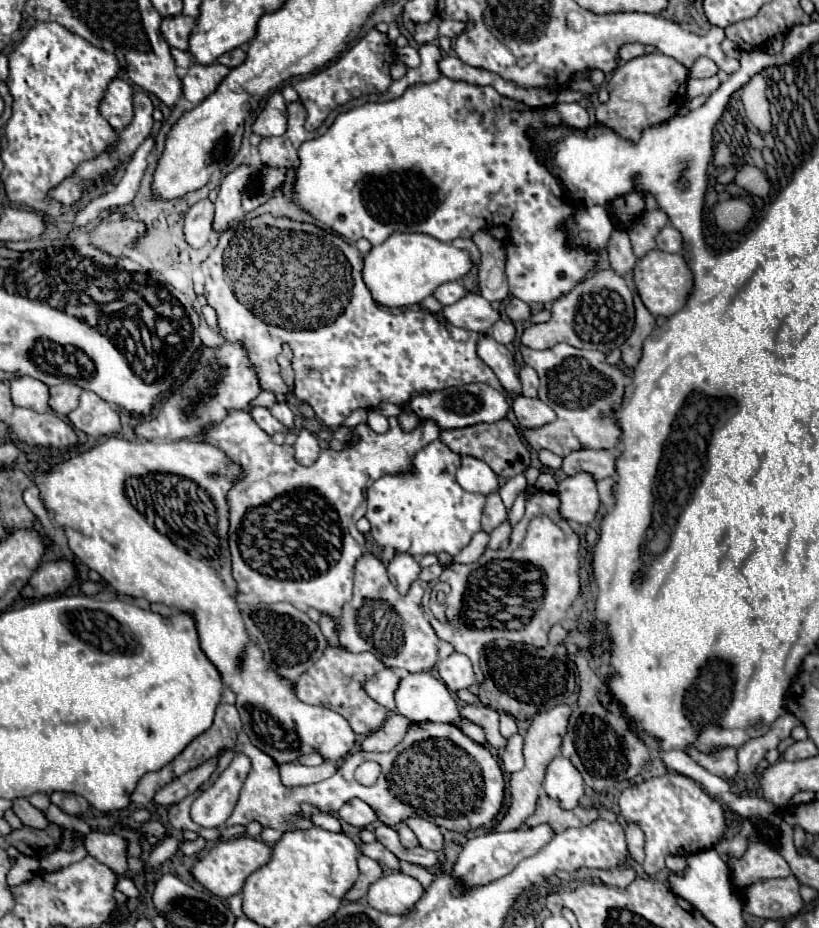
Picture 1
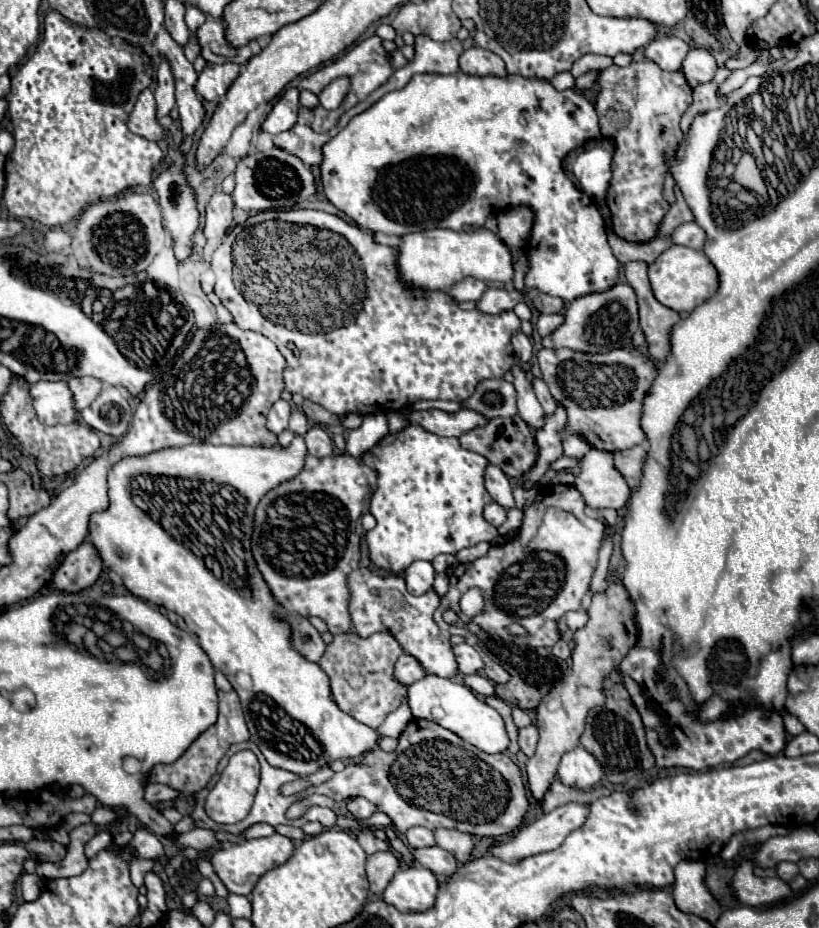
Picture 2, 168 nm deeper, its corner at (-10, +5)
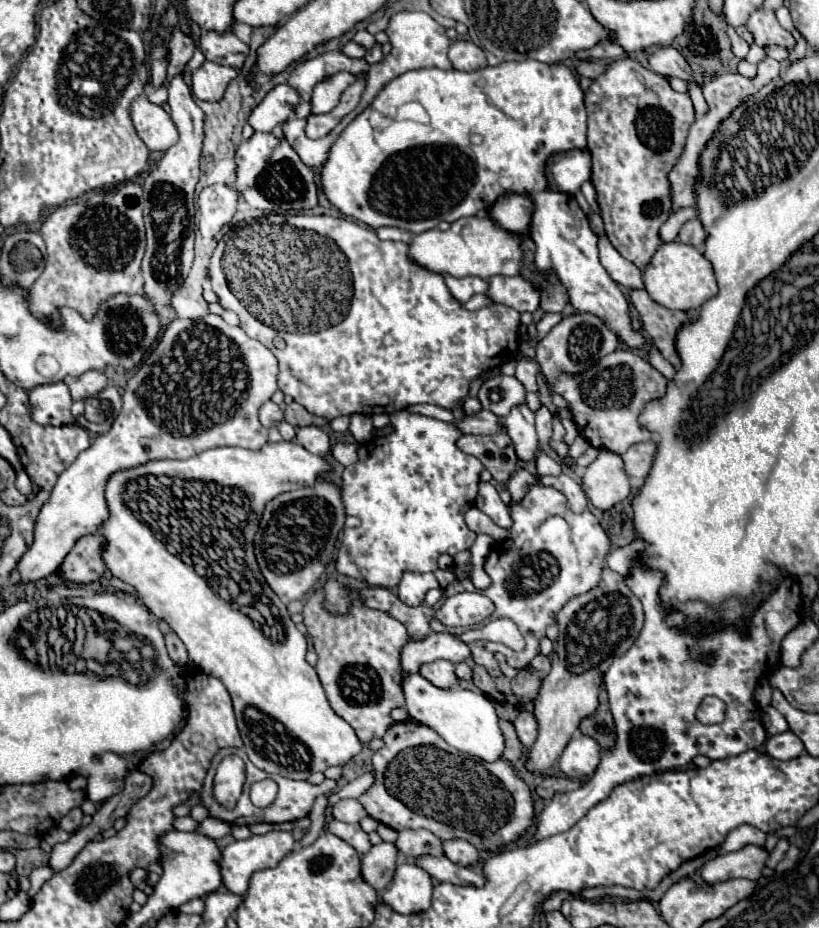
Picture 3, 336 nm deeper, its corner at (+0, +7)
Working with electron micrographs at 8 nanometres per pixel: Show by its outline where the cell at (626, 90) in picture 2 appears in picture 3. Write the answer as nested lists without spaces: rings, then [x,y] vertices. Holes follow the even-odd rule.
[[[631,57],[609,61],[605,73],[601,73],[585,93],[585,107],[589,115],[587,151],[593,157],[591,183],[597,191],[597,203],[605,223],[605,233],[611,245],[641,271],[651,261],[653,253],[661,245],[659,227],[671,215],[671,193],[667,173],[675,165],[685,147],[685,137],[695,121],[691,97],[671,89],[667,77],[645,69]]]

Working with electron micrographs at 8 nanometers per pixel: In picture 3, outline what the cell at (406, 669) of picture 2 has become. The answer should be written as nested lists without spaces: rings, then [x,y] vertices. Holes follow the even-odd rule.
[[[431,633],[423,641],[409,641],[401,651],[401,671],[403,675],[418,673],[421,665],[435,659],[447,659],[451,663],[461,663],[471,655],[469,647],[449,633]]]

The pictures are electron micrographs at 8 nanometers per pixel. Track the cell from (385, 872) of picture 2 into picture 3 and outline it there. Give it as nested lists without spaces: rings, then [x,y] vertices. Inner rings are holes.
[[[393,843],[373,845],[371,851],[367,851],[361,857],[361,877],[365,877],[365,881],[377,893],[381,893],[393,879],[395,859],[397,859],[397,847]]]

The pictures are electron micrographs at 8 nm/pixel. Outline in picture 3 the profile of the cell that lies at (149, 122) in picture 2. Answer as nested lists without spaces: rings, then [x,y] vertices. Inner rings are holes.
[[[139,95],[131,105],[131,119],[137,135],[151,151],[165,151],[177,141],[177,129],[163,107],[153,105],[145,95]]]

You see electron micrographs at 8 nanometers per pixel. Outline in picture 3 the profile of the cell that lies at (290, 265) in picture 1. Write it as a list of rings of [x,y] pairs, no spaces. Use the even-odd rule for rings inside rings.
[[[267,215],[261,219],[255,219],[253,223],[239,225],[239,227],[227,227],[221,241],[217,243],[213,257],[209,261],[209,279],[213,285],[215,295],[219,297],[219,305],[223,309],[231,309],[241,319],[241,329],[261,341],[279,361],[279,389],[285,395],[291,395],[297,403],[301,403],[309,413],[321,415],[321,417],[339,417],[339,415],[375,415],[375,413],[391,413],[403,411],[409,405],[415,403],[431,403],[439,405],[443,409],[453,411],[457,401],[467,395],[469,383],[473,377],[491,371],[493,365],[501,367],[505,361],[515,359],[519,353],[519,335],[517,335],[517,323],[519,313],[507,305],[489,305],[479,311],[467,311],[461,307],[461,303],[449,293],[445,281],[441,275],[431,273],[417,263],[413,263],[407,257],[407,245],[397,241],[379,241],[373,229],[361,227],[353,221],[341,219],[341,217],[329,217],[329,215]],[[283,337],[285,349],[275,349],[273,339]]]

